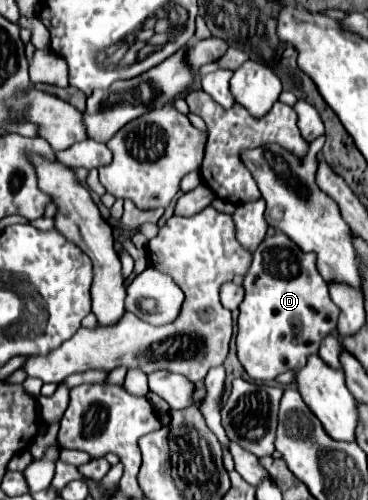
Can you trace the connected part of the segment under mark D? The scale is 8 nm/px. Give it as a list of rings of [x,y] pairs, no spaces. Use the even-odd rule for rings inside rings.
[[[276,232],[274,236],[266,238],[256,252],[252,254],[252,264],[244,276],[242,282],[246,294],[240,304],[240,316],[238,316],[238,336],[236,336],[236,348],[238,348],[238,360],[248,372],[248,376],[256,382],[274,380],[278,374],[288,370],[298,370],[306,366],[308,356],[318,354],[318,348],[322,340],[336,332],[338,328],[338,306],[330,300],[328,284],[320,276],[316,268],[316,254],[300,250],[284,232]]]

